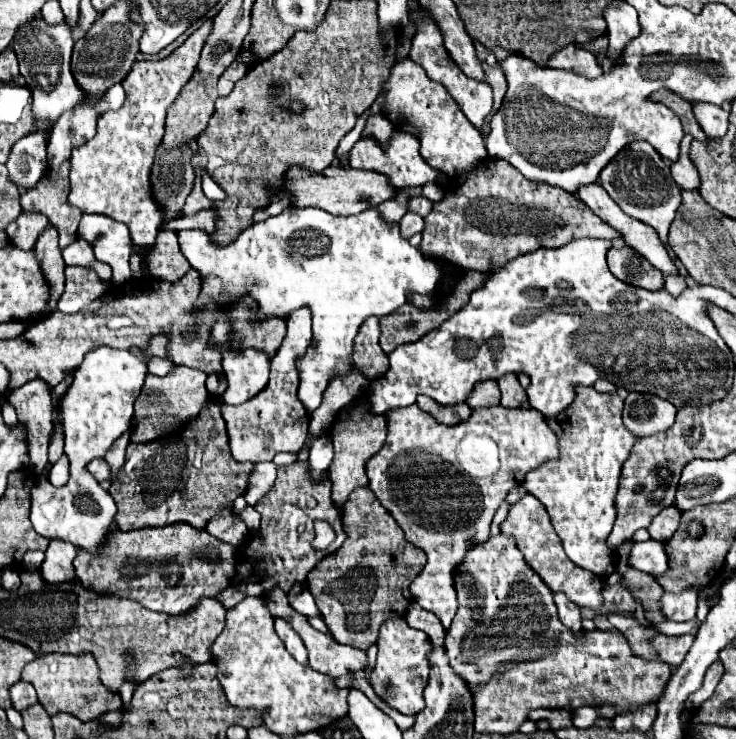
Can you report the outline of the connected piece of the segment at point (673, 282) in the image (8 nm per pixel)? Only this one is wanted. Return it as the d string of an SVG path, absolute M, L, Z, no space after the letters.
M680 274L680 276L668 276L666 278L666 290L670 292L670 294L674 294L674 296L678 296L684 288L686 288L686 278L684 278L684 274Z

